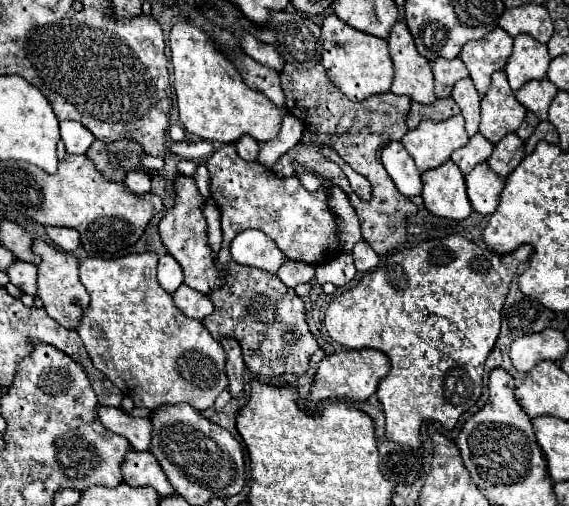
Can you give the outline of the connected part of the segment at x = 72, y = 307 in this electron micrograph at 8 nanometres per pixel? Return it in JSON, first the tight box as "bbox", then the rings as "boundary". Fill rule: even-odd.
{"bbox":[33,239,89,329],"boundary":[[[43,239],[33,241],[33,251],[41,257],[41,263],[37,267],[37,295],[43,301],[43,309],[59,325],[67,329],[77,329],[81,313],[89,305],[89,295],[85,293],[85,287],[79,281],[79,261],[71,253],[65,253]]]}

